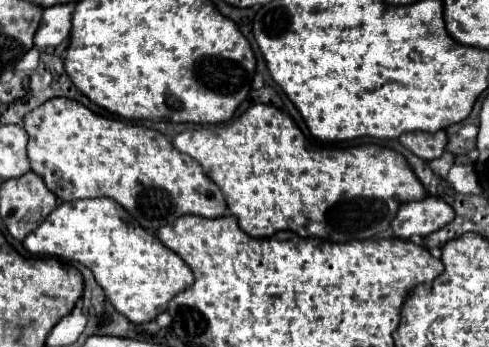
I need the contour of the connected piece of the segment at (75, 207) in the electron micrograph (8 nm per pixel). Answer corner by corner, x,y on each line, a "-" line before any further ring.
105,197
61,203
25,237
23,247
37,257
47,255
89,267
113,307
135,325
153,321
177,293
193,285
193,273
185,261

